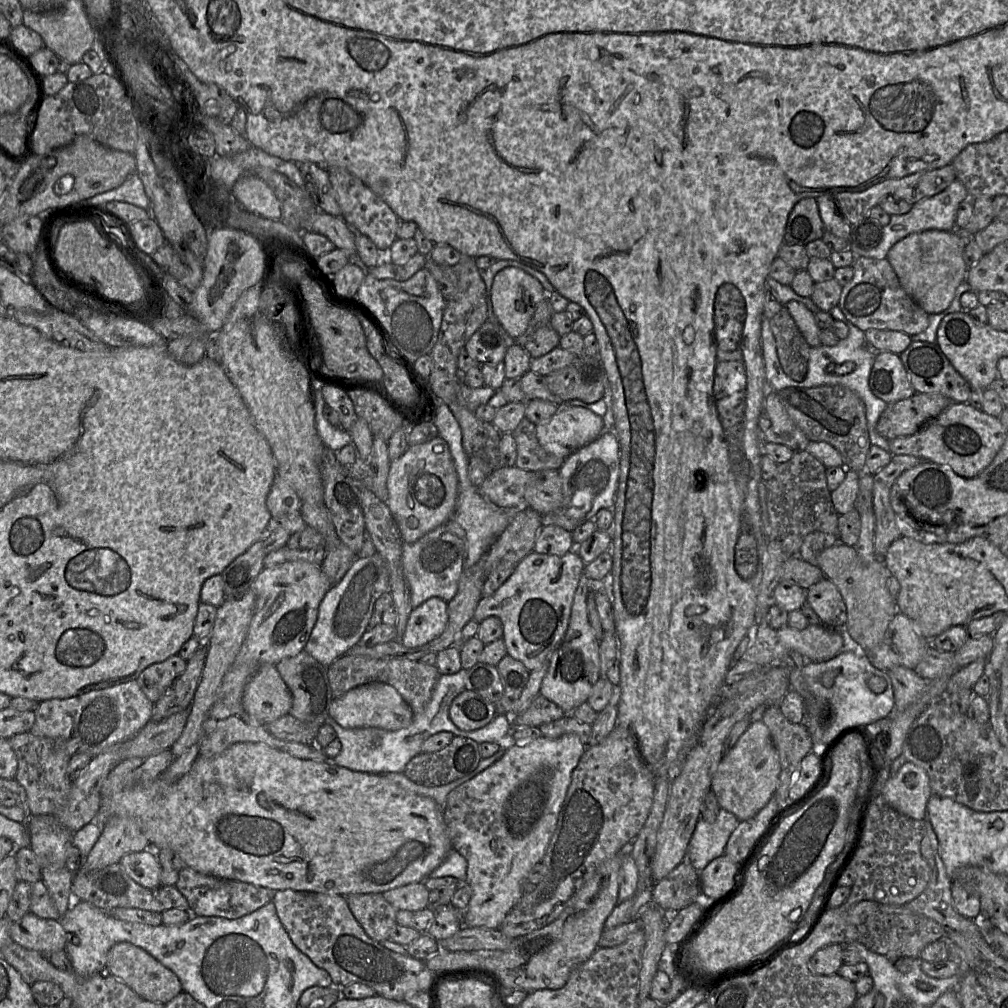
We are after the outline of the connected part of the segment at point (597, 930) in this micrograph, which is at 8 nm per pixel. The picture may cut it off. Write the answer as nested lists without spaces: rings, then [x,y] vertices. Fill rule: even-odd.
[[[625,845],[619,853],[600,865],[594,875],[571,897],[558,919],[544,928],[514,939],[509,949],[448,951],[438,948],[436,954],[424,961],[425,965],[434,972],[445,969],[486,970],[496,975],[504,987],[527,993],[543,989],[558,990],[563,988],[574,968],[586,962],[598,948],[605,921],[618,904],[619,871],[625,855],[630,855],[630,845]]]

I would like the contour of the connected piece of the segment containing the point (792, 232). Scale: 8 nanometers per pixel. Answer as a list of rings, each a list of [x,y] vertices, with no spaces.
[[[808,197],[798,201],[791,210],[784,234],[784,243],[806,245],[822,239],[825,228],[821,220],[815,198]]]

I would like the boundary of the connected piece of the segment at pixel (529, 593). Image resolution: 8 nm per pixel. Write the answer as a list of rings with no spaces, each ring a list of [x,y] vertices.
[[[576,549],[564,555],[551,555],[531,552],[515,565],[514,571],[505,583],[491,596],[483,596],[477,604],[473,619],[480,623],[485,618],[497,616],[503,624],[502,639],[507,655],[522,662],[529,671],[535,671],[549,660],[558,647],[568,628],[573,598],[585,563]]]

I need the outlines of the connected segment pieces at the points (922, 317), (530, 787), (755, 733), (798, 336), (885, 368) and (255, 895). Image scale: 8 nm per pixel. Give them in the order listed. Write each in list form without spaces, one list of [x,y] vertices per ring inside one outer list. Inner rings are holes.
[[[856,257],[851,265],[854,271],[851,281],[843,286],[838,309],[845,318],[862,331],[869,329],[900,331],[913,336],[928,327],[928,314],[906,293],[889,261],[867,257]]]
[[[578,735],[540,737],[508,748],[502,757],[472,780],[454,789],[445,799],[442,814],[453,850],[467,861],[464,883],[471,887],[464,924],[499,929],[500,924],[524,895],[522,885],[535,864],[541,862],[556,830],[558,816],[571,783],[572,772],[586,750]]]
[[[756,719],[724,754],[712,777],[710,789],[721,809],[744,821],[754,817],[774,796],[779,774],[779,756],[770,731],[761,719]]]
[[[786,307],[771,319],[769,325],[775,338],[777,354],[787,376],[802,381],[807,376],[810,346]]]
[[[877,352],[869,385],[873,394],[887,404],[907,399],[916,393],[899,354],[892,352]]]
[[[184,867],[178,872],[175,887],[187,900],[191,916],[226,919],[237,919],[257,910],[271,902],[277,892],[245,882],[202,874],[189,867]]]

